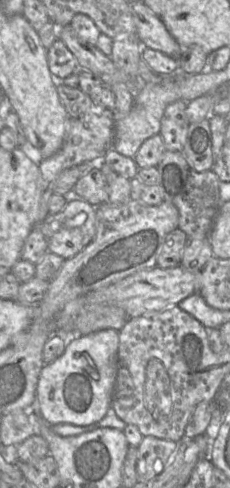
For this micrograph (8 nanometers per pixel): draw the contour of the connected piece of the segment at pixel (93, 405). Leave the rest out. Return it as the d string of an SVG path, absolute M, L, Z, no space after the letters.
M105 329L89 335L56 332L67 343L64 353L40 372L36 398L40 415L50 425L86 426L100 421L111 406L118 371L119 331Z

